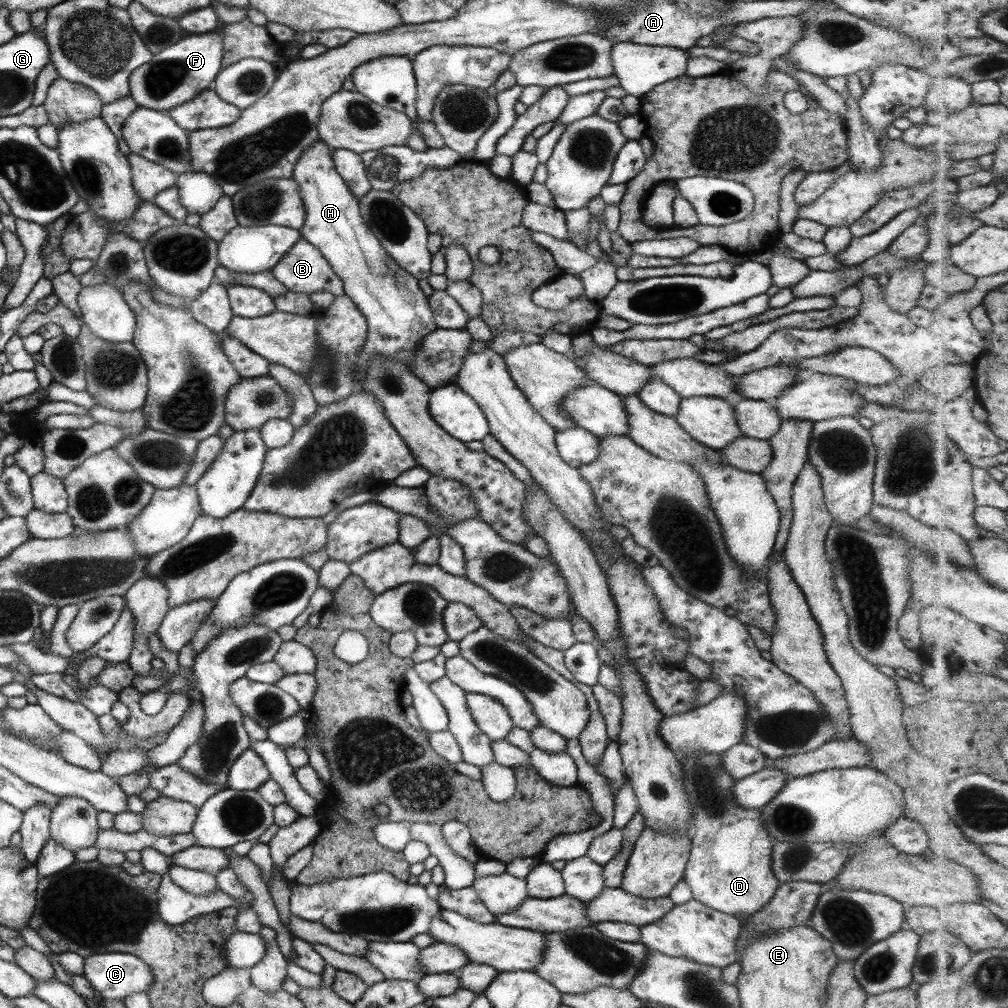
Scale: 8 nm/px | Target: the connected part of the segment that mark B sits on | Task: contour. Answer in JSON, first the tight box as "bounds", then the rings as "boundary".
{"bounds":[270,237,343,297],"boundary":[[[299,237],[293,247],[289,249],[270,269],[273,277],[283,284],[283,288],[294,293],[303,293],[309,296],[313,292],[325,291],[333,294],[334,297],[343,295],[341,279],[331,270],[323,255],[312,247],[307,240]]]}

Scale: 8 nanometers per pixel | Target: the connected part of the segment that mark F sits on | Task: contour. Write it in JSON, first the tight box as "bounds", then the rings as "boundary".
{"bounds":[129,30,222,110],"boundary":[[[217,30],[203,35],[187,34],[176,44],[157,52],[145,64],[129,75],[129,97],[139,107],[153,110],[171,110],[177,104],[191,100],[211,87],[215,75],[222,69],[222,45]]]}

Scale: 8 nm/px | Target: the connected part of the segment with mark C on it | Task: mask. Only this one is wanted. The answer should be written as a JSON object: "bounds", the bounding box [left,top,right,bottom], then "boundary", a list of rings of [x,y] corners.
{"bounds":[81,952,153,1002],"boundary":[[[104,952],[84,959],[81,974],[99,991],[101,1000],[121,1002],[129,993],[147,992],[153,976],[138,956],[124,952]]]}

